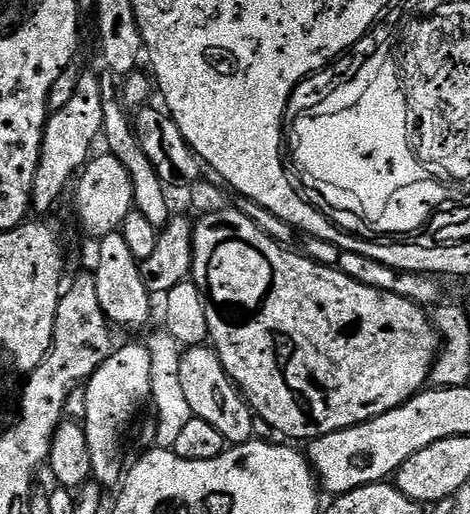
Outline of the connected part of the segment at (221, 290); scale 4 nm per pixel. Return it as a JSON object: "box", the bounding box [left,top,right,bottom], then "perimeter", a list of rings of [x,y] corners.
{"box":[190,209,440,443],"perimeter":[[[224,209],[216,213],[208,213],[193,224],[192,264],[190,279],[196,289],[204,294],[207,306],[218,303],[223,307],[223,313],[214,317],[210,307],[204,309],[204,321],[207,323],[207,340],[218,355],[218,361],[227,377],[240,390],[246,398],[251,410],[256,414],[257,420],[271,425],[278,433],[286,437],[295,437],[298,441],[309,443],[317,441],[319,437],[359,425],[365,421],[376,419],[396,407],[400,407],[408,399],[422,392],[430,378],[430,371],[434,364],[436,352],[440,347],[440,339],[436,334],[435,326],[425,317],[423,310],[413,301],[404,299],[395,293],[385,293],[382,289],[373,289],[348,275],[344,275],[337,267],[323,265],[321,261],[314,261],[301,252],[289,253],[281,249],[282,245],[266,232],[255,225],[253,220],[237,209]]]}

